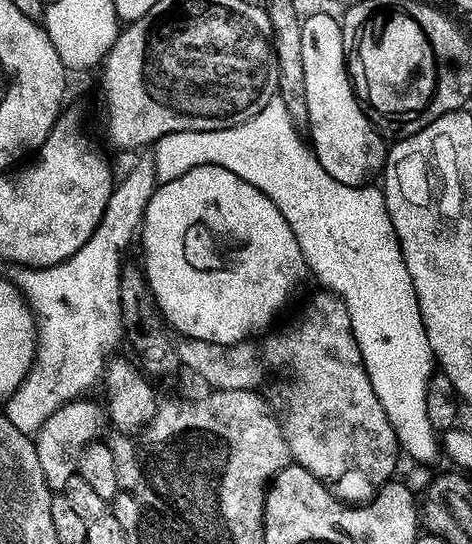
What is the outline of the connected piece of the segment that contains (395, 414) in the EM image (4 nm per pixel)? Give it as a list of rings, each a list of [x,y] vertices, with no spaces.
[[[272,98],[250,121],[234,125],[230,129],[217,131],[175,131],[163,135],[150,151],[150,158],[160,183],[182,177],[190,169],[202,165],[218,165],[230,169],[242,181],[254,185],[280,212],[290,225],[298,245],[302,249],[307,270],[316,274],[325,292],[336,295],[348,307],[348,316],[366,373],[386,409],[386,417],[392,422],[396,439],[405,452],[413,455],[413,460],[428,461],[438,455],[438,439],[426,417],[426,389],[434,374],[432,346],[426,337],[424,322],[420,316],[420,306],[410,273],[406,269],[404,253],[400,250],[400,240],[388,216],[384,204],[384,193],[379,186],[352,186],[336,181],[316,159],[316,154],[300,140],[301,132],[292,123],[283,101]]]

